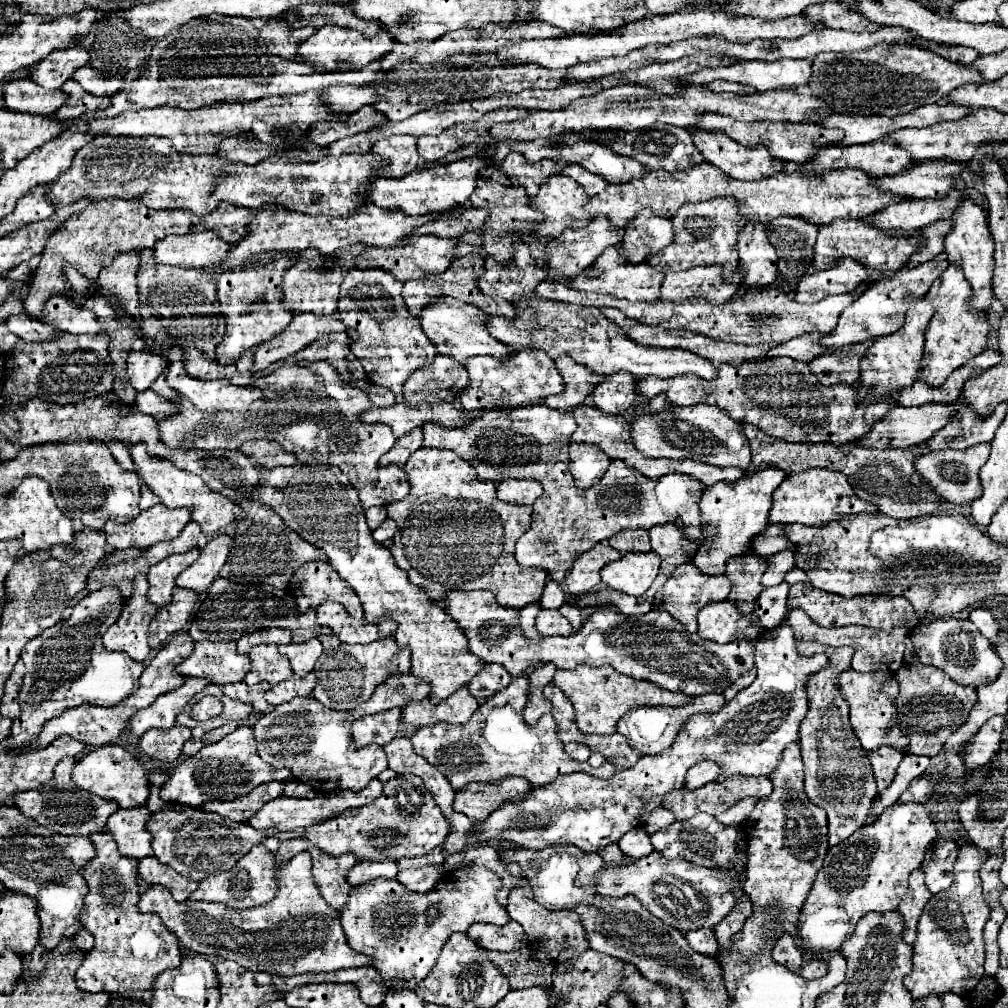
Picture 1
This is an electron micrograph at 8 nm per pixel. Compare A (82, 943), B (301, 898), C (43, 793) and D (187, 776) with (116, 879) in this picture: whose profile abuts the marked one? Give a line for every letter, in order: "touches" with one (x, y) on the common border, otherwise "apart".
A: touches (93, 939)
B: touches (161, 921)
C: touches (96, 831)
D: apart

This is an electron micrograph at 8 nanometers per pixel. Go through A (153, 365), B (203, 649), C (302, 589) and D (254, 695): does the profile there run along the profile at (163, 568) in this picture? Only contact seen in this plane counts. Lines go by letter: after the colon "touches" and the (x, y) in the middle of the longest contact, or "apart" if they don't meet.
A: apart
B: apart
C: apart
D: apart

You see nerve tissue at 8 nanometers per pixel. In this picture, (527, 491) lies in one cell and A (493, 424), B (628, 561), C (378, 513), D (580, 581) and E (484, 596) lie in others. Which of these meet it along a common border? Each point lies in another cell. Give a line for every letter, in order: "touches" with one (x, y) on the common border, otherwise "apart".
A: touches (526, 478)
B: apart
C: apart
D: apart
E: apart

